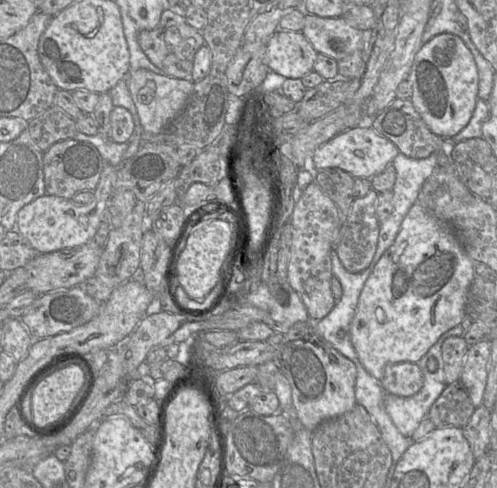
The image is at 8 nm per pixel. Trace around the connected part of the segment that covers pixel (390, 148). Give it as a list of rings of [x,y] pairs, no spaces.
[[[360,124],[343,131],[313,152],[313,163],[317,170],[340,168],[355,178],[368,178],[382,173],[400,153],[393,142],[379,135],[369,124]]]

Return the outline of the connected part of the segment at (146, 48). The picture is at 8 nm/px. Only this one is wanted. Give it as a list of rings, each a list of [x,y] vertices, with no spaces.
[[[168,6],[164,8],[156,28],[139,32],[138,42],[149,60],[165,75],[187,80],[192,80],[195,54],[205,44],[201,31],[190,26],[185,17]]]

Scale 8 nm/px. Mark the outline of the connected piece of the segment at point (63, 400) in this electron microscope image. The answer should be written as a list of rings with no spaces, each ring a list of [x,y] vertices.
[[[76,364],[60,369],[42,380],[31,397],[36,425],[46,427],[57,421],[68,410],[83,382],[84,372]]]

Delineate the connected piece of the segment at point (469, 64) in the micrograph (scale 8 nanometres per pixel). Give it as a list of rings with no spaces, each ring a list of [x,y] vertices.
[[[441,33],[424,43],[407,80],[413,90],[410,99],[434,134],[451,139],[468,124],[478,99],[478,71],[470,49],[460,37]]]

